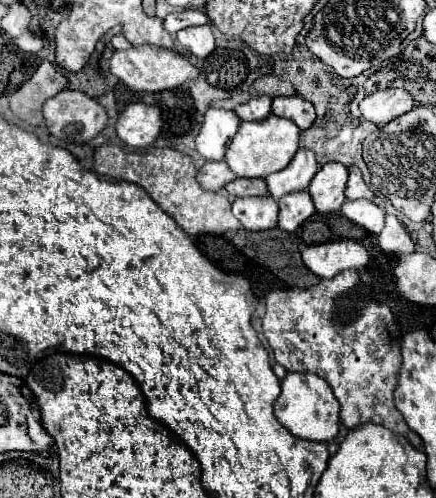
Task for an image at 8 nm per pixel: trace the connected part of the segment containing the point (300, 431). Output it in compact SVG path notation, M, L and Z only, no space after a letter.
M288 373L282 381L282 393L274 403L274 415L296 437L306 441L330 441L338 435L340 403L332 395L330 385L312 373Z

